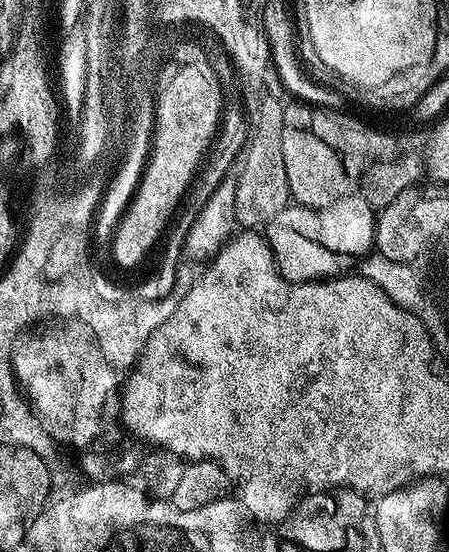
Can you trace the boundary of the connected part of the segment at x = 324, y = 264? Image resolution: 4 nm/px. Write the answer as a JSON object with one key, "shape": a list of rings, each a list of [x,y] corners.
{"shape":[[[345,195],[324,209],[310,209],[307,205],[289,204],[287,209],[278,211],[266,226],[266,240],[272,248],[276,268],[287,281],[315,283],[347,274],[356,260],[367,258],[373,252],[376,240],[376,218],[372,206],[363,195]]]}

